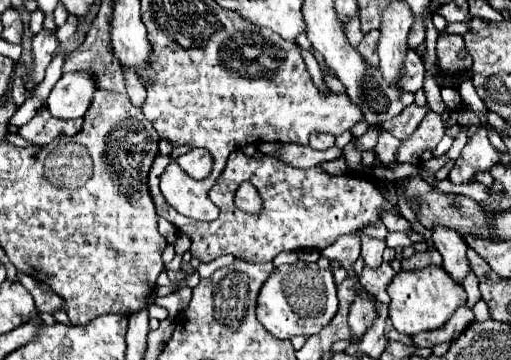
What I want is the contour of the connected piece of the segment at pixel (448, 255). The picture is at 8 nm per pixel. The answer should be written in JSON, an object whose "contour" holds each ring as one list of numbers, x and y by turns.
{"contour":[[441,225,433,227,433,241,437,251,443,255,443,269,459,283,463,285,465,277,471,273,471,263,467,259,467,243,465,239,451,229,445,229]]}

